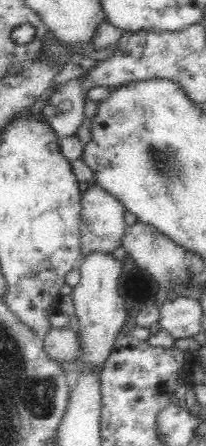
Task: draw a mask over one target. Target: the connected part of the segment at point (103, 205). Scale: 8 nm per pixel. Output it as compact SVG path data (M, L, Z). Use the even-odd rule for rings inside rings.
M88 183L83 186L81 193L81 221L80 250L82 255L91 251L111 253L115 247L122 245L123 234L126 232L124 205L116 197L97 183Z

